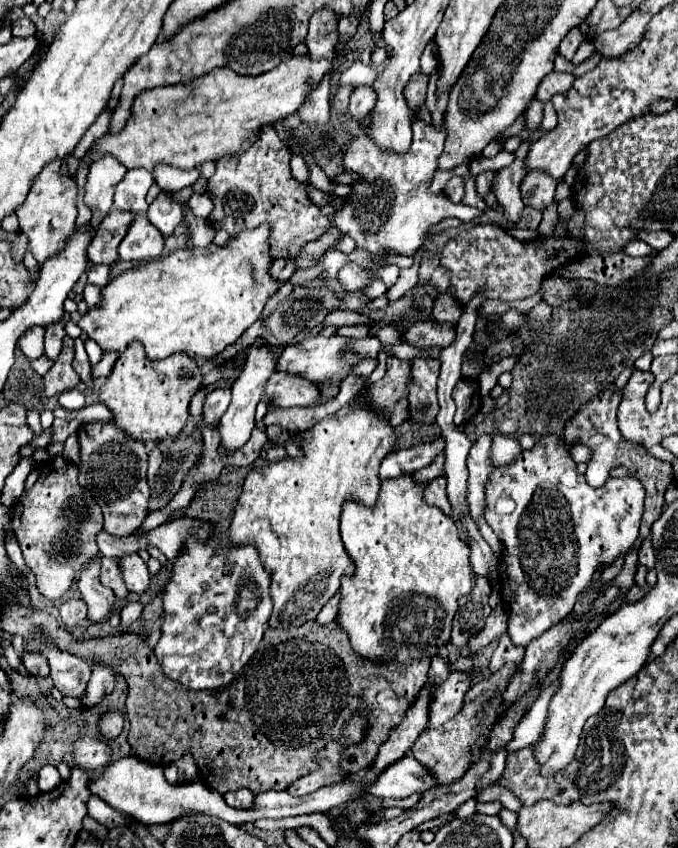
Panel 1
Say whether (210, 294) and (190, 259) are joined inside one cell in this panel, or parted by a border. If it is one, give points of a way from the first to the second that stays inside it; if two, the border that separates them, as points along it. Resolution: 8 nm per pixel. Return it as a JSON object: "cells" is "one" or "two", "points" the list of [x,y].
{"cells":"one","points":[[199,277]]}

